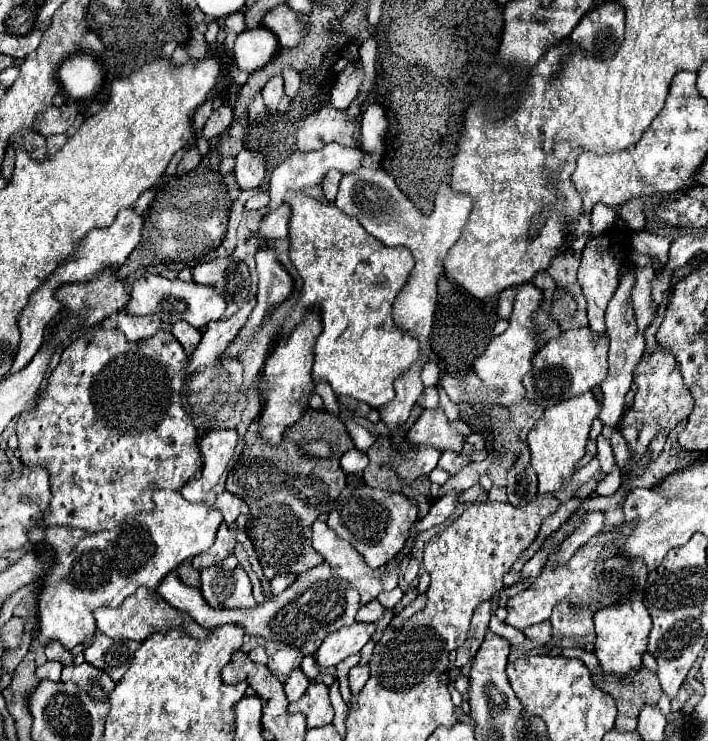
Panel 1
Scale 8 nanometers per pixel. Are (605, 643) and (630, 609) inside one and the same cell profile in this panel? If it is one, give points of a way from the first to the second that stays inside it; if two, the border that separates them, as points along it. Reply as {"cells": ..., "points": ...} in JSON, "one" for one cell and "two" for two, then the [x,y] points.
{"cells":"one","points":[[618,627]]}

